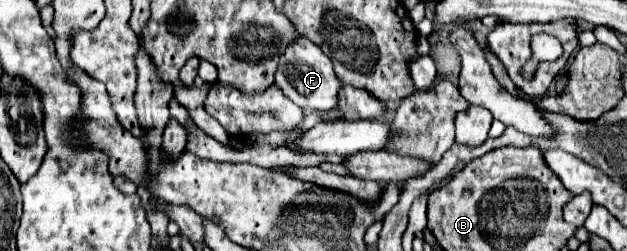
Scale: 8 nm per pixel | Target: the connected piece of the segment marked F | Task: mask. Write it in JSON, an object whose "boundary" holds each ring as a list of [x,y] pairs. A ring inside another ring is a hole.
{"boundary":[[[300,37],[296,39],[296,43],[292,45],[298,45],[298,63],[294,65],[280,65],[278,73],[276,73],[276,85],[284,91],[284,95],[288,99],[292,99],[292,103],[296,103],[298,107],[302,107],[304,111],[330,111],[332,107],[338,105],[338,91],[340,91],[340,81],[338,77],[334,75],[334,69],[332,69],[332,61],[328,55],[324,55],[324,51],[320,47],[316,47],[312,41],[308,41],[306,37]]]}

